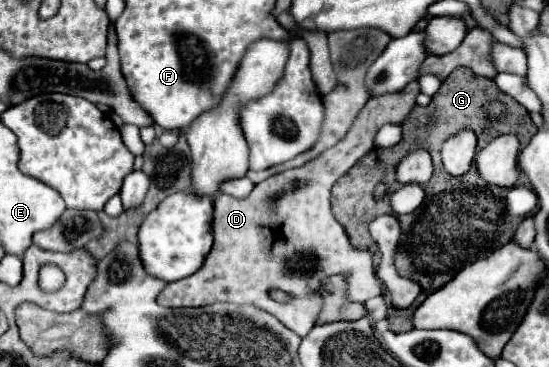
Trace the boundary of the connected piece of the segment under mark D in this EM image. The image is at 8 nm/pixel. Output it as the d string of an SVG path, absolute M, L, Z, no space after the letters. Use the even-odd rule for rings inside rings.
M412 81L402 91L372 97L366 103L366 107L360 111L358 119L354 121L352 131L348 131L348 135L338 145L324 151L314 161L310 161L310 163L306 163L298 169L282 171L282 173L258 183L246 199L234 199L234 197L222 195L222 193L216 195L216 199L214 199L214 245L212 245L212 251L208 253L204 265L194 275L168 283L168 287L158 297L158 305L202 307L202 305L212 305L212 303L218 303L218 301L236 303L236 305L254 303L256 307L276 315L288 329L296 331L300 337L304 337L304 335L310 333L310 329L318 321L318 313L320 313L320 307L322 307L320 287L322 287L322 281L326 277L338 275L338 273L348 275L348 289L350 289L348 297L350 297L350 301L364 303L364 301L380 295L382 283L376 277L376 271L374 271L374 265L372 265L372 253L356 249L350 243L344 227L334 219L332 209L330 209L330 189L360 157L364 157L374 147L374 137L376 137L376 133L382 125L386 125L386 123L402 125L408 119L412 109L416 107L416 95L418 93L420 93L420 85L418 85L418 81ZM268 199L276 199L274 209L268 207ZM272 289L280 289L284 293L288 293L290 301L288 303L274 301L272 297L268 297L268 293Z

